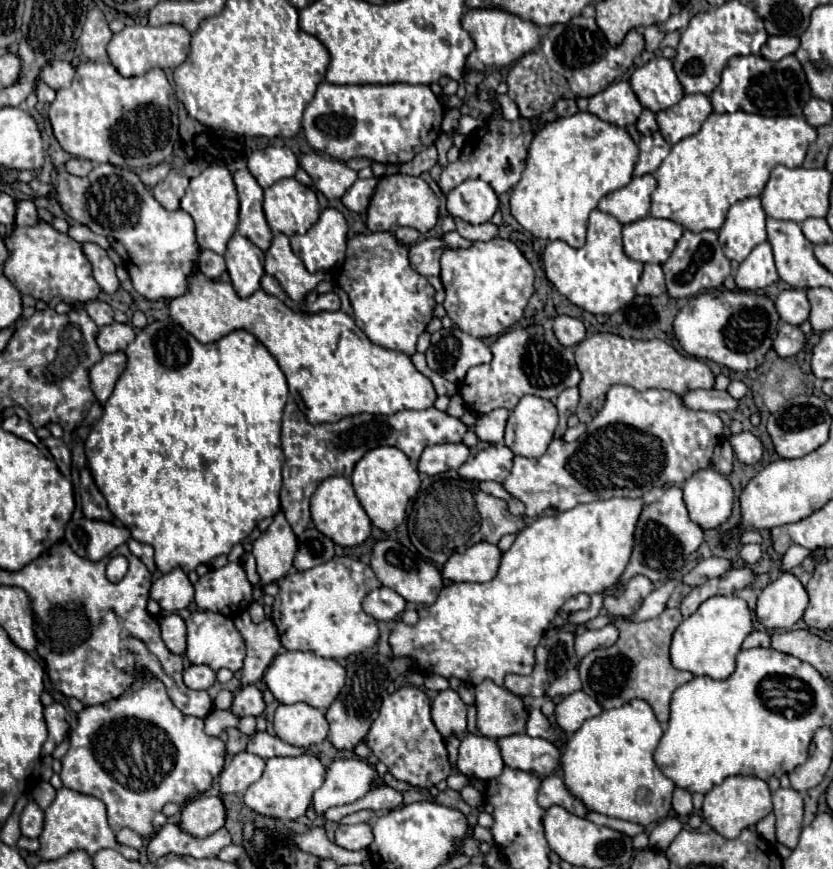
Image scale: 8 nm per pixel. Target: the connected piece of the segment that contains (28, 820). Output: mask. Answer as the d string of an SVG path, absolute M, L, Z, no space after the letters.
M31 800L21 812L21 832L27 838L37 838L43 830L43 810Z

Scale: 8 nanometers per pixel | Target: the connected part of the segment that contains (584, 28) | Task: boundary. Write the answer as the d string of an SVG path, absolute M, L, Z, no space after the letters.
M577 16L567 24L555 24L545 34L539 54L535 50L523 56L509 70L509 98L519 106L523 118L537 118L551 110L557 100L595 96L633 67L635 58L643 52L643 44L643 36L631 30L621 46L607 48L607 38L595 24L595 18Z

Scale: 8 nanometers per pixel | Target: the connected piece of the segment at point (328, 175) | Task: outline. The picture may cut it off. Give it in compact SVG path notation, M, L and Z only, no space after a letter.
M317 152L301 156L299 164L311 176L311 180L317 186L317 190L323 192L329 200L341 198L345 194L345 190L357 180L357 172L355 170L347 168L339 160L325 158L325 156L317 154Z

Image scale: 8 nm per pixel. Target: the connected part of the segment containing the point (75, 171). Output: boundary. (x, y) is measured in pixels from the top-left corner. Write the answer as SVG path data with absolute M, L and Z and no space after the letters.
M71 158L67 164L65 164L65 170L73 176L87 176L91 172L91 162L89 160L83 160L83 158Z

